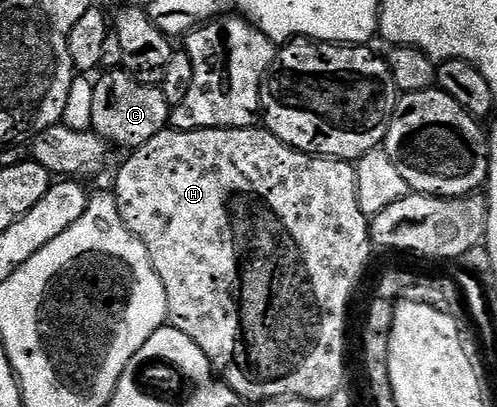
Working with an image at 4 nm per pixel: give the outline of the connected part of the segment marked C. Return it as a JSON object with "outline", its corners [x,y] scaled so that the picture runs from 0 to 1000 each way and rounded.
{"outline":[[[215,172],[205,184],[189,199],[181,322],[191,332],[217,356],[270,369],[338,312],[348,260],[332,241],[326,214],[276,201],[276,192],[245,172]]]}

